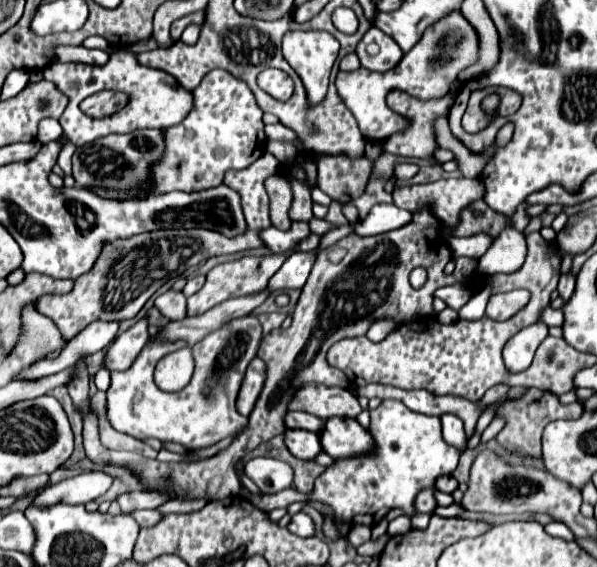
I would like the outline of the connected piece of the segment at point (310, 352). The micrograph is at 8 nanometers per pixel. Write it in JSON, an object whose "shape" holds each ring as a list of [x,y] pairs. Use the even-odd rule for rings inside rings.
{"shape":[[[425,209],[425,211],[417,211],[413,213],[413,221],[401,229],[389,231],[389,233],[381,233],[381,235],[373,235],[373,237],[359,237],[355,233],[351,233],[349,237],[339,239],[335,245],[319,249],[313,269],[309,273],[309,279],[305,283],[305,287],[301,289],[301,297],[297,301],[295,313],[293,313],[293,325],[289,329],[275,329],[269,335],[263,337],[261,347],[257,351],[257,357],[265,361],[267,365],[267,379],[263,385],[263,391],[253,407],[253,411],[249,413],[249,421],[247,421],[247,429],[243,429],[243,433],[239,433],[233,443],[219,451],[215,457],[203,459],[203,461],[195,461],[195,463],[159,463],[155,459],[145,459],[139,453],[121,453],[121,451],[109,451],[101,445],[99,441],[99,417],[95,417],[95,409],[93,405],[89,407],[89,411],[83,417],[83,447],[87,451],[87,457],[91,461],[111,461],[117,465],[125,465],[129,469],[133,469],[141,481],[145,483],[145,489],[171,489],[177,491],[179,497],[213,497],[209,483],[215,479],[215,499],[223,499],[223,497],[231,497],[237,495],[241,489],[241,483],[235,475],[235,465],[237,461],[247,455],[249,451],[253,451],[259,443],[273,439],[275,435],[281,435],[285,431],[285,423],[283,423],[283,415],[287,411],[287,403],[291,399],[291,395],[295,393],[295,389],[301,383],[307,381],[315,381],[315,383],[325,383],[325,385],[339,385],[339,387],[347,387],[347,377],[343,371],[333,369],[327,363],[327,349],[343,339],[343,337],[361,337],[367,333],[367,329],[371,327],[373,321],[377,319],[393,319],[395,323],[407,323],[413,321],[417,317],[423,315],[433,315],[433,291],[445,285],[453,285],[455,279],[453,275],[445,275],[443,267],[449,263],[451,259],[451,249],[447,245],[447,241],[441,239],[441,223]],[[415,267],[425,267],[427,269],[427,283],[421,289],[413,289],[409,285],[409,273]]]}

